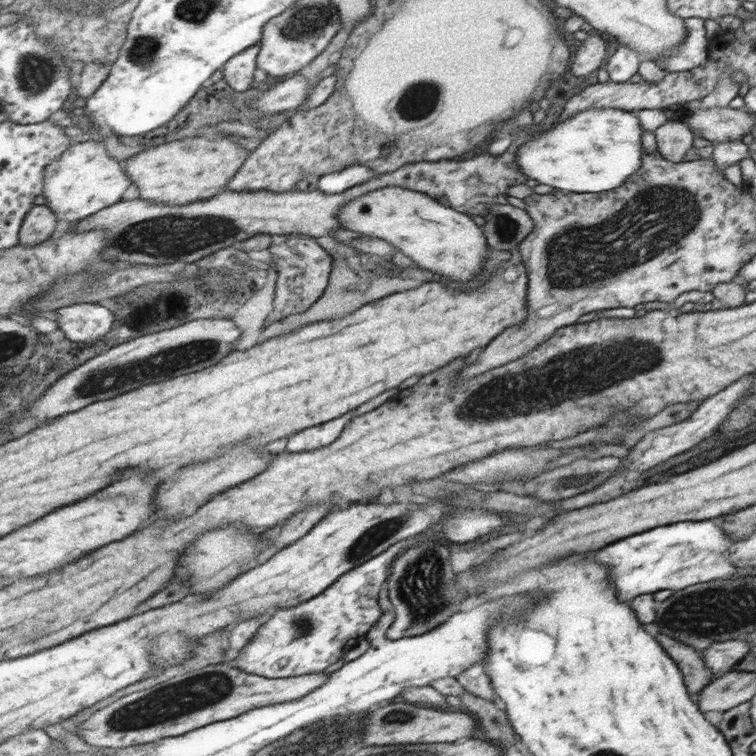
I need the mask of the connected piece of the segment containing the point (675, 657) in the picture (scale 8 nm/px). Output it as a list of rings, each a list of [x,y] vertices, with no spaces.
[[[659,631],[655,632],[653,637],[659,641],[664,651],[672,657],[672,660],[679,667],[689,692],[697,694],[715,678],[712,672],[706,668],[702,659],[697,657],[697,652],[692,646],[679,643],[678,640],[669,638]]]

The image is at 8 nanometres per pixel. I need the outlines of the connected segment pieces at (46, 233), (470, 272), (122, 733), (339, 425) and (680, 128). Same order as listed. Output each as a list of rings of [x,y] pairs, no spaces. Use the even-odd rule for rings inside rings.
[[[46,204],[35,205],[20,230],[20,243],[34,247],[51,238],[59,224],[59,217]]]
[[[384,186],[366,192],[339,209],[339,228],[377,237],[408,256],[416,266],[429,272],[471,284],[481,274],[487,256],[484,234],[465,213],[445,208],[416,189]]]
[[[225,662],[177,674],[169,680],[140,690],[94,712],[77,724],[77,734],[87,744],[100,748],[123,748],[183,736],[208,724],[231,720],[256,708],[299,699],[328,679],[315,672],[287,678],[269,678],[229,667]]]
[[[353,411],[339,415],[336,419],[329,420],[327,423],[318,424],[315,427],[296,432],[295,435],[290,435],[285,444],[285,452],[305,452],[328,445],[338,437],[351,415],[353,415]]]
[[[666,120],[652,133],[656,150],[665,160],[682,162],[687,150],[693,147],[694,134],[685,123]]]

